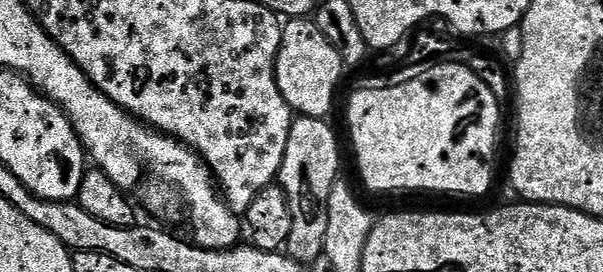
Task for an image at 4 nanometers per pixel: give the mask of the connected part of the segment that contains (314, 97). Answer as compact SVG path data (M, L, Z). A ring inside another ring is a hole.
M286 20L281 29L281 53L277 59L277 81L286 100L298 112L328 117L347 69L343 54L323 34L320 23L312 20Z

